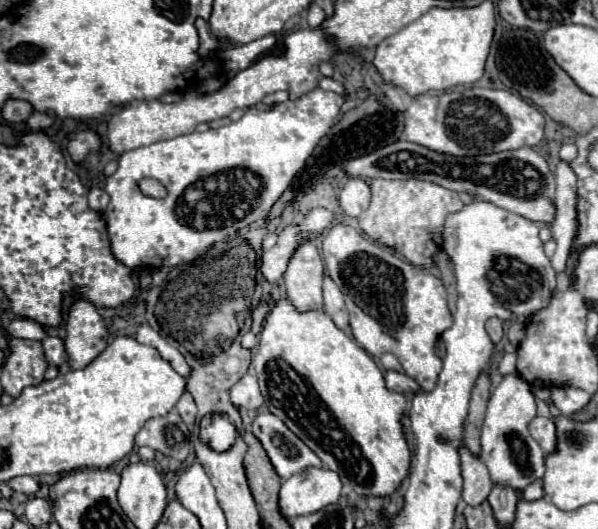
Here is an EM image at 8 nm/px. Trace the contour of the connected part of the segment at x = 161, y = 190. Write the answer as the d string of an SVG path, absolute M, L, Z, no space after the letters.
M141 179L139 181L139 189L147 197L155 197L155 199L167 197L167 189L159 181L155 181L155 179Z

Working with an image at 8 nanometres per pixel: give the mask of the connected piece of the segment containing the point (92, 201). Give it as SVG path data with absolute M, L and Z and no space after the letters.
M91 187L91 191L89 191L89 205L95 211L105 211L105 207L109 205L109 195L103 189L99 189L99 187Z

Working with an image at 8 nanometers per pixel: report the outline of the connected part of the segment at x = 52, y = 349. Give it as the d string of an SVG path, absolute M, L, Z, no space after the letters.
M45 337L41 341L43 345L43 353L45 353L45 361L49 365L55 365L59 367L63 361L65 361L65 347L63 347L63 341L57 339L57 337Z

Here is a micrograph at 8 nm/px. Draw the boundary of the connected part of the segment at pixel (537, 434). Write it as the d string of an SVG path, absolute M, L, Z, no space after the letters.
M535 417L529 423L531 437L541 445L541 449L547 453L555 453L555 421L549 417Z

